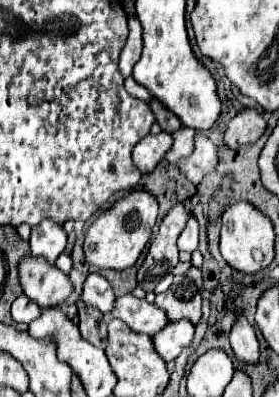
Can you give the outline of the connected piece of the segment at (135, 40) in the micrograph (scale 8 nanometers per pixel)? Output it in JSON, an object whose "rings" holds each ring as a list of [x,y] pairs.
{"rings":[[[130,17],[128,25],[130,25],[130,35],[120,53],[120,73],[124,79],[132,73],[132,67],[136,65],[136,61],[142,55],[142,27],[136,17]]]}

